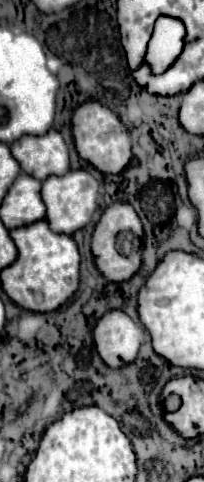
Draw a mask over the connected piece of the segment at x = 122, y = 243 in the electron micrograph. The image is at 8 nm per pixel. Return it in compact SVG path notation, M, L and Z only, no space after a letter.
M129 203L109 205L101 215L99 223L95 225L91 241L91 251L95 255L97 269L113 283L129 281L141 267L141 243L143 243L143 225L135 209Z

